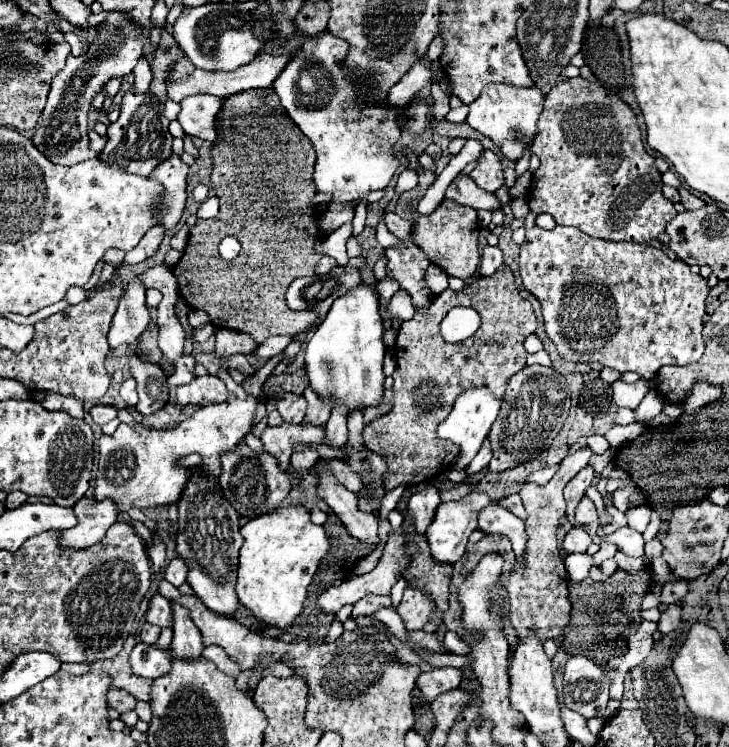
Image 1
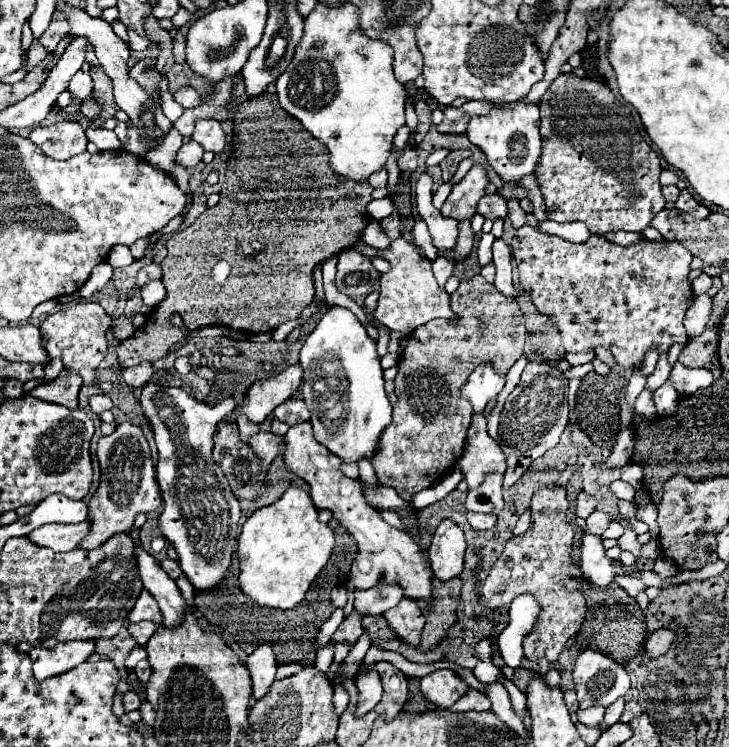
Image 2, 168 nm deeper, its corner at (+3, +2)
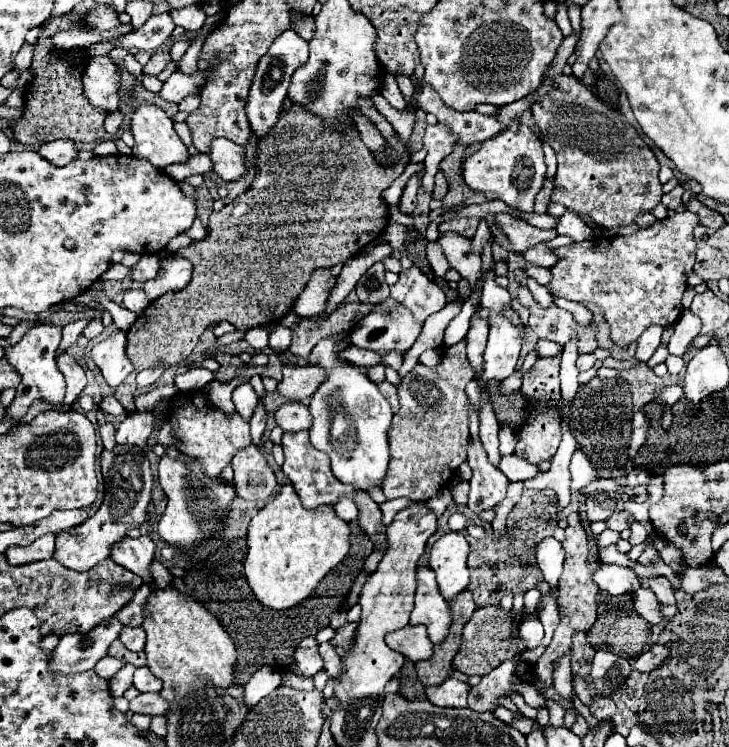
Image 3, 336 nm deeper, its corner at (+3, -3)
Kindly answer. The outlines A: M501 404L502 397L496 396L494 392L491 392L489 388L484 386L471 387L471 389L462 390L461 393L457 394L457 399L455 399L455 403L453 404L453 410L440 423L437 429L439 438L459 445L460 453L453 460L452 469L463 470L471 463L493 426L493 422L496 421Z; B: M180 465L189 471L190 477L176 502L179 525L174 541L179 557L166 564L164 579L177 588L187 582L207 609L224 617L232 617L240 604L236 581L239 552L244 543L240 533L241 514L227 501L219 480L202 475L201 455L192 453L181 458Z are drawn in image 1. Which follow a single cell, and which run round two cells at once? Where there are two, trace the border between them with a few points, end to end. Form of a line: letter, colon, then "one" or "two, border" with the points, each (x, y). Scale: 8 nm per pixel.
A: one
B: two, border (179, 557), (187, 567), (186, 581)

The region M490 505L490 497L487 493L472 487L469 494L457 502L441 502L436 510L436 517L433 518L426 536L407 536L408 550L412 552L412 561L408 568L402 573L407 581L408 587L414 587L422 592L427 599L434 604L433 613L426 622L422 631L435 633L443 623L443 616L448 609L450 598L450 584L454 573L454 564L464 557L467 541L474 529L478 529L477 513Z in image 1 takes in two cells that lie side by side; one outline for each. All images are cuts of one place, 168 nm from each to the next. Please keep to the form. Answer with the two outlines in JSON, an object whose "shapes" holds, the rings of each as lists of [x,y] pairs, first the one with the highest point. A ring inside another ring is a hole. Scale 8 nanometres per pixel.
{"shapes":[[[[472,487],[469,494],[457,502],[441,502],[436,510],[436,517],[433,518],[428,528],[426,539],[430,547],[433,561],[437,564],[457,564],[466,553],[467,541],[474,529],[478,529],[477,513],[490,505],[490,497],[487,493]]],[[[409,534],[407,538],[412,561],[402,575],[408,587],[422,592],[434,604],[433,613],[430,614],[430,619],[422,631],[435,633],[443,623],[444,613],[448,609],[454,566],[433,561],[426,536]]]]}

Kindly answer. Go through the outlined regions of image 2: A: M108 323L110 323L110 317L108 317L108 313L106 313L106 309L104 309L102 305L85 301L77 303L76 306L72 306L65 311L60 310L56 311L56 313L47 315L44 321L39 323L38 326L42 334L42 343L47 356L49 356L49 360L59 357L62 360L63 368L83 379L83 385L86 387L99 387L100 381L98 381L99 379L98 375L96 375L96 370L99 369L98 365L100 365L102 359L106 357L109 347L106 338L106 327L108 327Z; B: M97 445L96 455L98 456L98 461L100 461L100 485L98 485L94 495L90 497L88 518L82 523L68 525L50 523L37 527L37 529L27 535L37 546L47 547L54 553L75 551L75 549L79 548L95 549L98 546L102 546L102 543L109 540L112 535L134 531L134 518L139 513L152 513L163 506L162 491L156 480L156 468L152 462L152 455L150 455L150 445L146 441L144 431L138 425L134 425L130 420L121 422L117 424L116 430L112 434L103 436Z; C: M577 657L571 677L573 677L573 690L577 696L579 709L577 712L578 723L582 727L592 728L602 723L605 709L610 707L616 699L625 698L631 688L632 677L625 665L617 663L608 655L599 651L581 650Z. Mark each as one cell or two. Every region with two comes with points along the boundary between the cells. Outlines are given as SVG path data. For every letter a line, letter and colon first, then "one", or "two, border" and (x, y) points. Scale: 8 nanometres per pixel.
A: one
B: two, border (89, 515), (90, 527), (78, 543), (79, 547)
C: two, border (605, 708), (600, 704), (594, 704), (583, 710), (579, 709)

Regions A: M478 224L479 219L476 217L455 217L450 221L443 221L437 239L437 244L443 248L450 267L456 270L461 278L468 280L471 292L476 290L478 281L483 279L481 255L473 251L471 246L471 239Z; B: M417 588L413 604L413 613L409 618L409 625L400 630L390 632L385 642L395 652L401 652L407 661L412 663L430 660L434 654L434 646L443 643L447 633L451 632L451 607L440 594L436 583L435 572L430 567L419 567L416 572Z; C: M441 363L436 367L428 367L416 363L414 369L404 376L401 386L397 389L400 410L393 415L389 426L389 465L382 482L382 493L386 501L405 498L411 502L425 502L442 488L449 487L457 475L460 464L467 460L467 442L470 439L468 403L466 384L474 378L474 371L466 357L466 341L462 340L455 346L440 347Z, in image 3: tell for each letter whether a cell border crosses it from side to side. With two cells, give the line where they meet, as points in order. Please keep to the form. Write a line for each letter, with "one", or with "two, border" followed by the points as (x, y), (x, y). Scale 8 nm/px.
A: two, border (440, 236), (448, 232), (455, 232), (470, 239)
B: two, border (409, 625), (421, 624), (426, 630), (427, 637), (434, 645)
C: one

